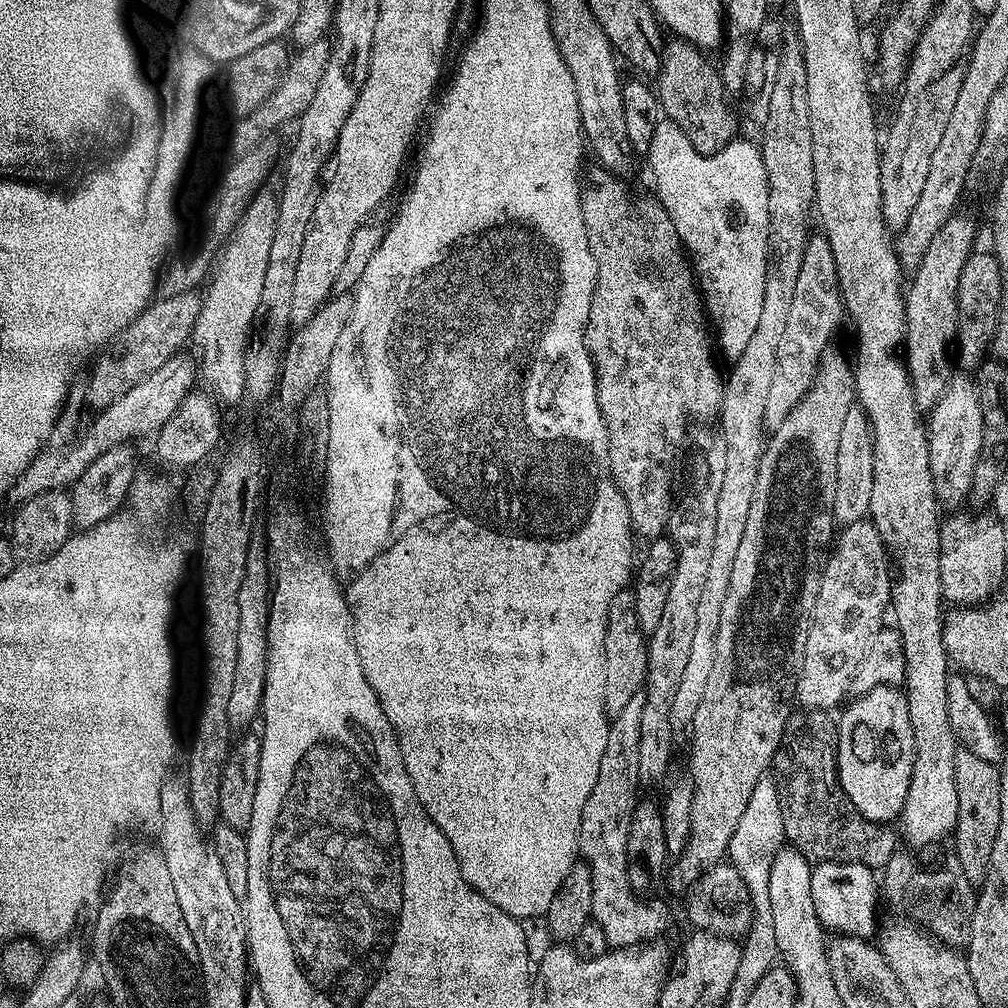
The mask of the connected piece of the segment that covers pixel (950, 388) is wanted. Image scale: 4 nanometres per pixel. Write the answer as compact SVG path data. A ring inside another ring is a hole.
M968 374L953 375L942 398L930 409L926 420L930 474L934 478L934 490L941 505L960 506L972 495L974 466L982 450L982 406L975 379ZM964 375L964 376L960 376Z

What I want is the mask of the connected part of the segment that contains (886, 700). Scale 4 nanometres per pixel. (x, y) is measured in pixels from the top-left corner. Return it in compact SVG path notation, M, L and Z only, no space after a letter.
M885 686L870 690L865 696L857 696L853 704L838 716L838 731L834 755L836 775L840 778L842 790L850 802L868 820L892 822L903 813L906 794L910 790L910 778L914 770L916 747L914 730L910 730L908 697L899 687Z

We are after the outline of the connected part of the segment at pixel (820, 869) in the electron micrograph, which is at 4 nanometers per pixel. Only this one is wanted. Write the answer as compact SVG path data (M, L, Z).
M850 862L815 865L810 878L810 894L814 898L814 910L829 933L868 938L877 931L876 903L881 903L882 888L877 873L866 865Z

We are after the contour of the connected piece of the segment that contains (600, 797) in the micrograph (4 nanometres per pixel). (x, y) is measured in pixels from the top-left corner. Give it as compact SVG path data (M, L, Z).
M643 695L630 698L630 702L626 702L626 706L622 706L622 710L618 710L618 714L611 717L608 725L608 733L606 734L606 751L602 754L602 762L598 766L598 782L594 782L594 790L590 790L590 798L586 798L586 806L582 810L582 822L580 823L580 846L579 855L582 857L583 863L587 864L590 874L592 875L592 914L591 919L598 925L602 926L602 930L606 934L609 945L612 948L630 948L634 944L643 944L645 942L655 941L668 928L668 920L655 908L652 904L647 904L644 898L633 892L630 882L627 880L627 832L630 826L632 811L638 803L636 796L636 788L641 787L640 775L638 774L638 730L642 730L642 706L644 705Z

